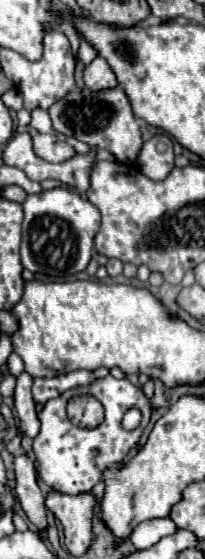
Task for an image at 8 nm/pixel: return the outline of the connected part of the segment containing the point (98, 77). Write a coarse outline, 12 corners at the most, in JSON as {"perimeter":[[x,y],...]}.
{"perimeter":[[102,56],[84,68],[90,90],[118,86],[114,72]]}

